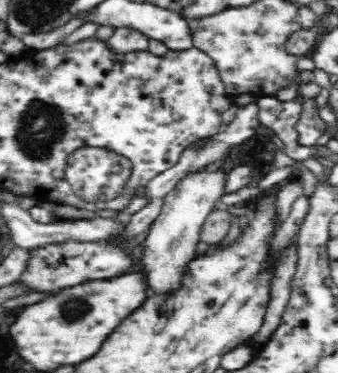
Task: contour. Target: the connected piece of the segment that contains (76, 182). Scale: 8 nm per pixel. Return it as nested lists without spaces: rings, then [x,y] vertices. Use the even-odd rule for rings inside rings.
[[[80,147],[68,155],[65,176],[78,196],[104,201],[104,199],[112,199],[112,195],[119,195],[120,187],[124,187],[124,179],[128,179],[130,167],[132,164],[128,158],[120,157],[115,151],[99,147]]]

